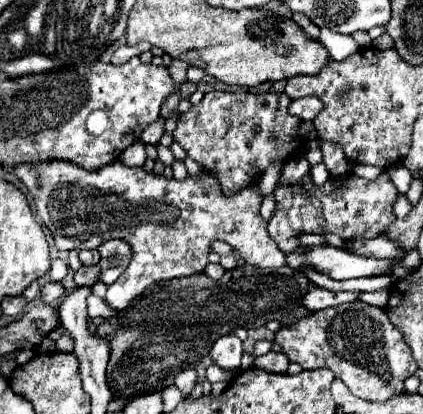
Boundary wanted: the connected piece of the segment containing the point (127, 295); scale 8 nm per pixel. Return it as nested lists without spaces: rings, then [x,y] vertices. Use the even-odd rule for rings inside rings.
[[[68,161],[18,165],[16,177],[32,193],[36,213],[54,235],[60,251],[96,249],[108,239],[124,239],[132,247],[132,263],[106,293],[108,305],[120,311],[156,281],[204,273],[214,241],[232,245],[248,265],[264,269],[286,265],[286,255],[272,241],[267,222],[259,213],[262,199],[258,183],[226,199],[220,193],[218,179],[210,173],[198,179],[186,177],[184,181],[176,181],[146,173],[144,169],[126,167],[120,161],[96,173],[88,173],[78,165],[68,165]]]

